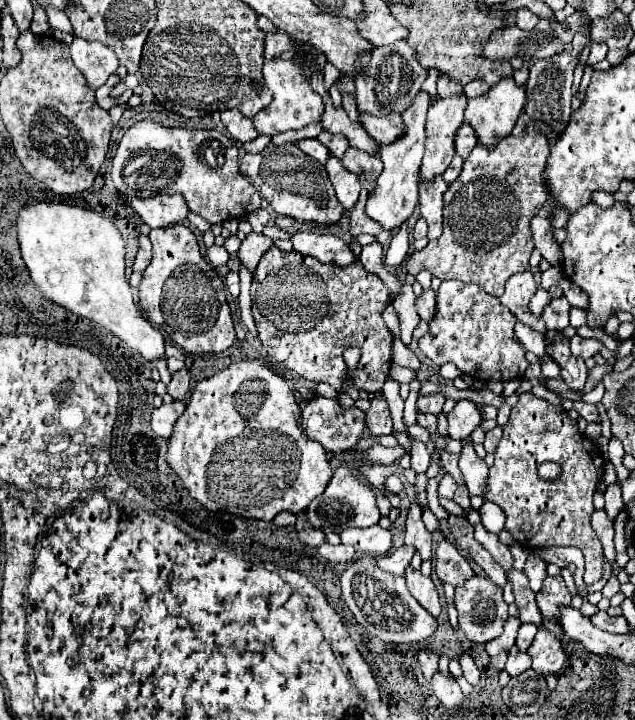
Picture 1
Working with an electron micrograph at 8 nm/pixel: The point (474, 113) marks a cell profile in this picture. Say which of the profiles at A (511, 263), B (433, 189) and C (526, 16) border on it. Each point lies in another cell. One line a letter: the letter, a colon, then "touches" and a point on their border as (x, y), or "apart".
A: touches (502, 136)
B: apart
C: apart

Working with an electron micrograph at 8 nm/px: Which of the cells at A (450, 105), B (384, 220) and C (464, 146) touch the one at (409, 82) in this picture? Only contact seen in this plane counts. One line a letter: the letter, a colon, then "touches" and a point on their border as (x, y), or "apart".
A: apart
B: touches (412, 102)
C: apart

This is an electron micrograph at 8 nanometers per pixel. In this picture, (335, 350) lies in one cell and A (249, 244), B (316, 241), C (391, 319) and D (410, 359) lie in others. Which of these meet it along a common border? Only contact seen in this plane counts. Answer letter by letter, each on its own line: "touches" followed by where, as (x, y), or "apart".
A: touches (260, 259)
B: touches (324, 261)
C: touches (384, 321)
D: touches (392, 350)

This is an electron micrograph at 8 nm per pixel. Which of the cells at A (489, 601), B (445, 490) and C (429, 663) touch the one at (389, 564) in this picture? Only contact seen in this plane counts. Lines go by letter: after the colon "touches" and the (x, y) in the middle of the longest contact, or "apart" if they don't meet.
A: apart
B: apart
C: apart

